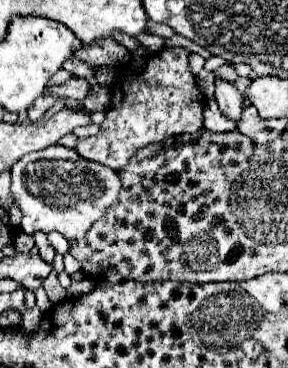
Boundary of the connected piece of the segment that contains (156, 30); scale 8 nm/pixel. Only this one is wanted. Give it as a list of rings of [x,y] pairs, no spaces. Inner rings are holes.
[[[149,21],[149,31],[147,33],[151,33],[151,35],[159,35],[159,37],[173,37],[175,35],[175,31],[171,29],[171,27],[167,27],[167,25],[163,25],[163,23],[155,23],[155,21]]]

